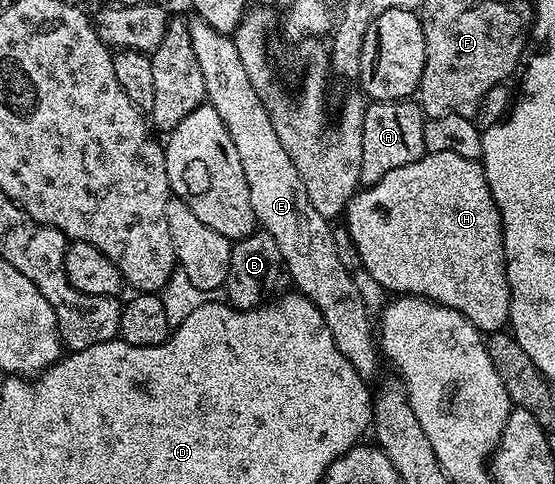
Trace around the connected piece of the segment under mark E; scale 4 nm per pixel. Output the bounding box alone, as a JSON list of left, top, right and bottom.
[189,16,379,379]

